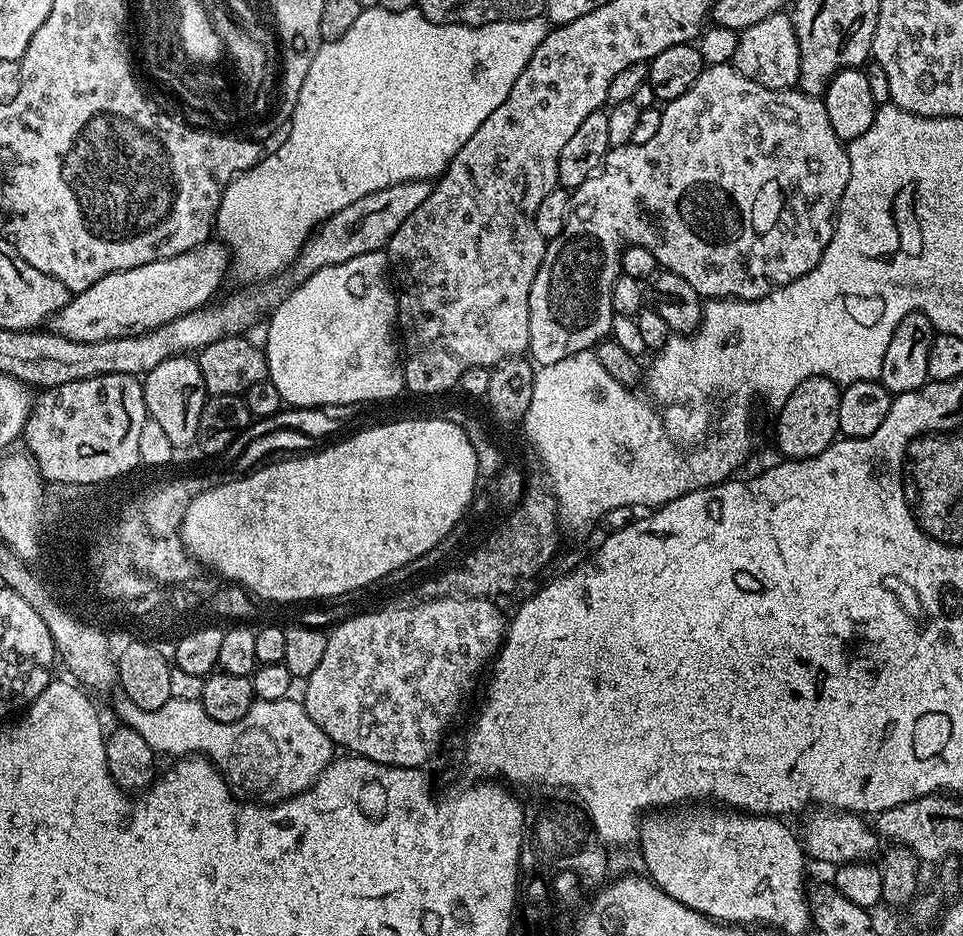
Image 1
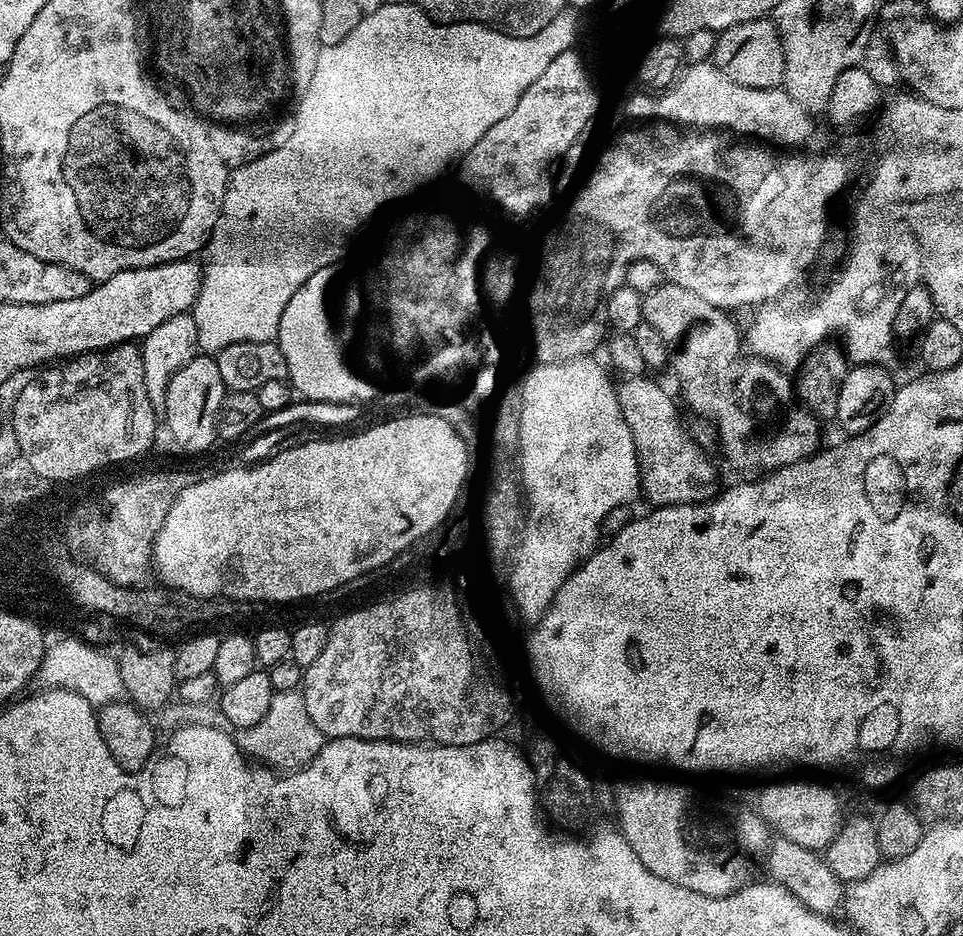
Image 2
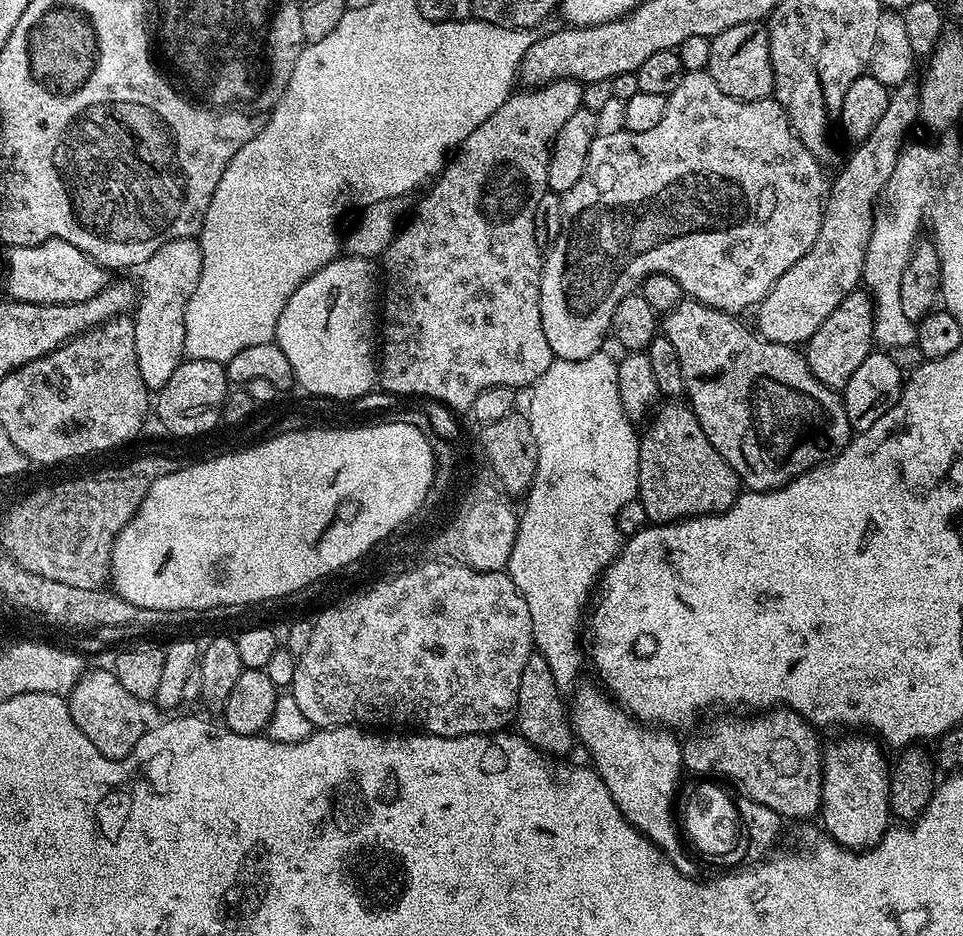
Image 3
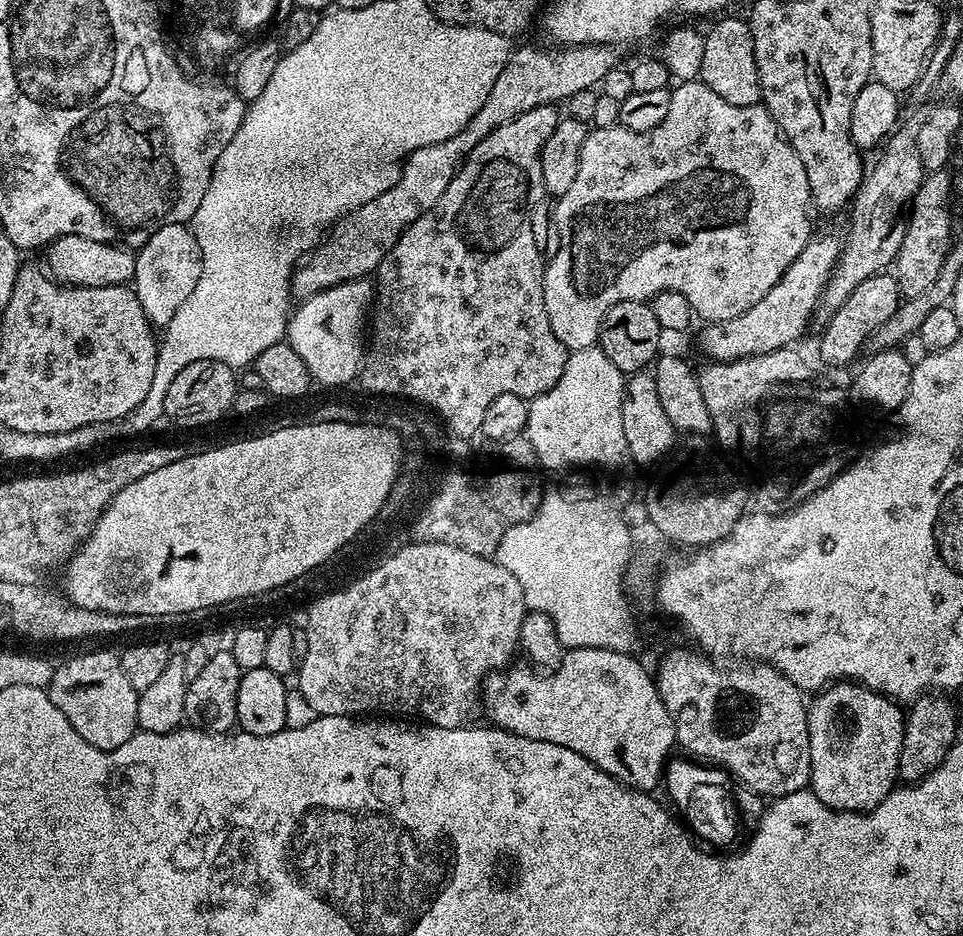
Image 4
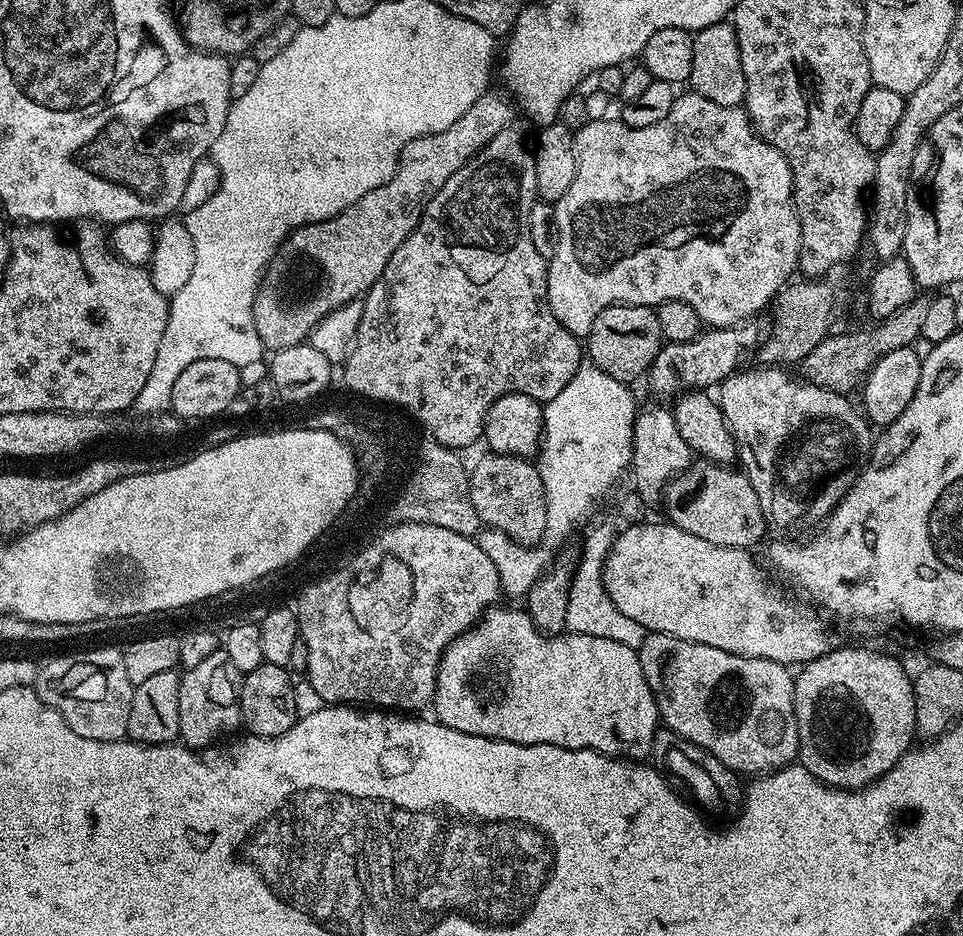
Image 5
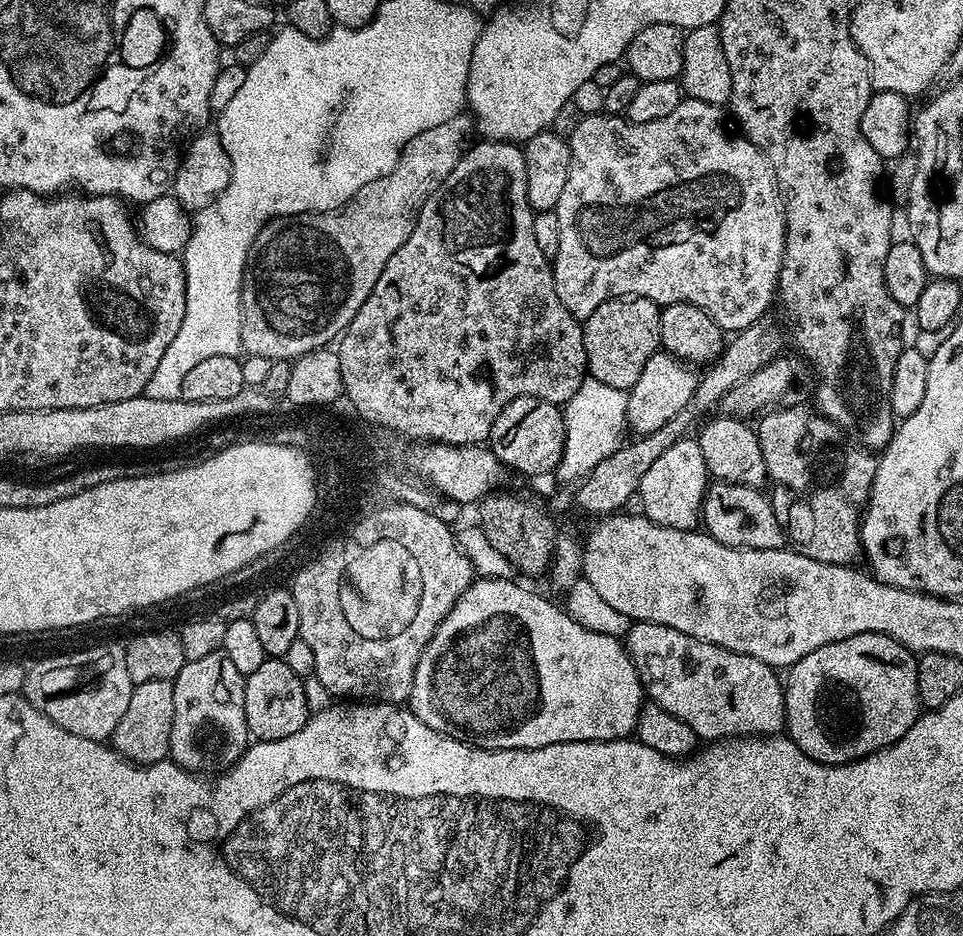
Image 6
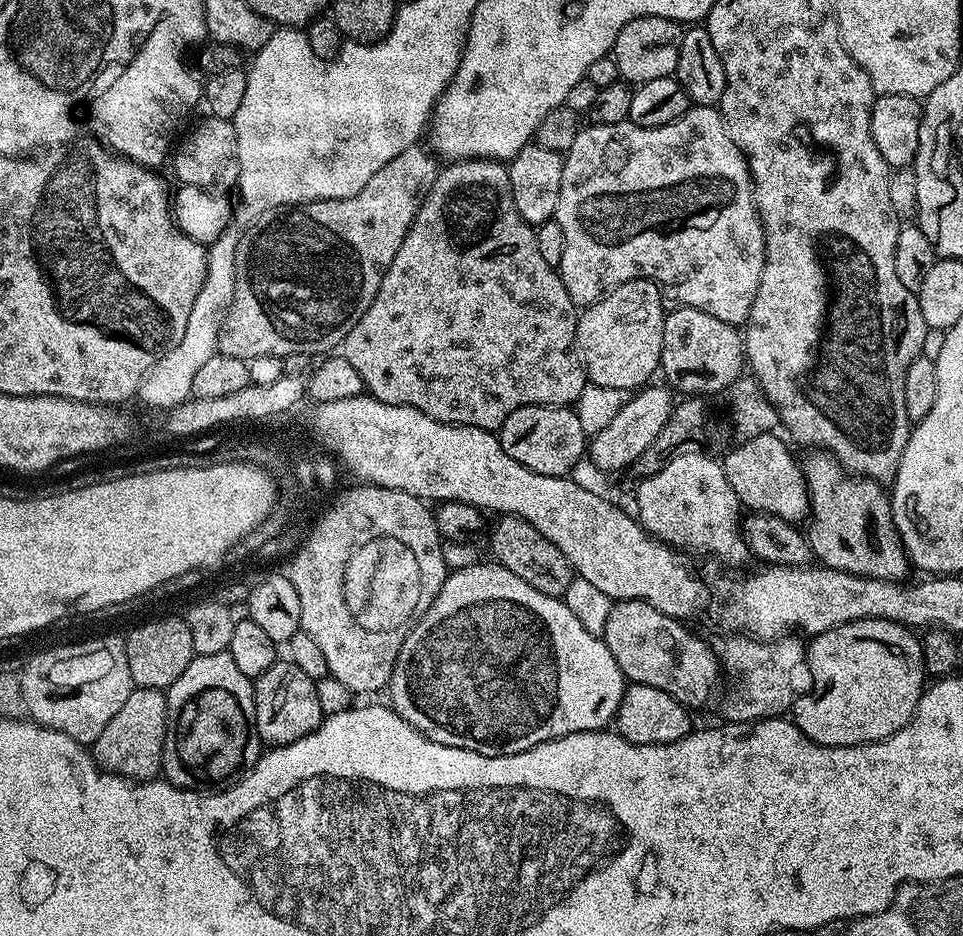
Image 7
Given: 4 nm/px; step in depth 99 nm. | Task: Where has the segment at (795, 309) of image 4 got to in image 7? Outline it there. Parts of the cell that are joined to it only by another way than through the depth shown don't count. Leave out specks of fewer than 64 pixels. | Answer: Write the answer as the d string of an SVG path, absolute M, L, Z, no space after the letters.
M645 386L635 394L629 395L624 401L622 410L614 414L610 426L606 426L606 430L595 433L591 437L590 460L592 456L594 467L601 468L604 472L629 469L631 464L651 446L654 438L658 438L662 426L666 426L670 418L674 399L672 400L673 393L667 387L664 387L665 389L652 387Z

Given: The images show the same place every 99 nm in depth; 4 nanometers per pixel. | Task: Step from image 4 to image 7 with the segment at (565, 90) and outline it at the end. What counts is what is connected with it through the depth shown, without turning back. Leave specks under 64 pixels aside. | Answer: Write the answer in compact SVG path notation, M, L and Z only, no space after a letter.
M419 143L412 144L406 150L402 150L402 154L398 154L398 158L390 158L390 162L386 162L386 166L382 166L382 170L378 170L378 174L374 174L374 178L370 178L370 182L366 182L366 186L362 186L362 190L358 190L358 194L354 194L350 198L311 200L309 204L275 208L269 212L264 212L257 220L251 221L245 227L248 229L245 230L244 237L239 237L236 240L236 277L234 278L236 289L225 318L220 323L219 352L250 361L259 356L283 358L290 354L306 354L308 356L317 354L316 352L328 354L335 349L332 348L335 344L336 347L343 345L346 334L350 334L350 330L356 325L358 318L362 318L362 314L366 314L370 302L374 302L374 294L378 294L378 286L382 286L382 278L386 274L390 262L394 262L394 254L398 254L398 246L402 246L422 202L430 194L430 190L436 181L437 157L427 147L424 147L425 149L420 147Z

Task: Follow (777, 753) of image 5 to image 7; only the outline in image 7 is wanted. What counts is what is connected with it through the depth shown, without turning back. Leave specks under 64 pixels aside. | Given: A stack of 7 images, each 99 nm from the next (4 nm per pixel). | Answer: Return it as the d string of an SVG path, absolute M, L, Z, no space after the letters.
M644 600L615 601L610 618L606 618L602 639L610 654L614 654L614 662L618 662L625 681L666 690L670 698L688 710L702 707L711 698L716 679L722 676L722 665L713 645L711 648L688 626L673 616L662 614L662 610L654 610L654 606Z

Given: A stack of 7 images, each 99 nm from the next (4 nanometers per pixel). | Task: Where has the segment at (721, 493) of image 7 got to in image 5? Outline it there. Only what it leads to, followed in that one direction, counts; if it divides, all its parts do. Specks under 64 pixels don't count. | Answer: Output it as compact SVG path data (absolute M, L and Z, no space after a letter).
M652 404L649 408L641 407L636 413L636 421L632 427L632 463L630 477L634 483L634 491L650 506L655 505L663 497L664 488L673 475L683 472L693 463L694 453L690 446L678 434L678 422L674 422L671 407L659 408Z

